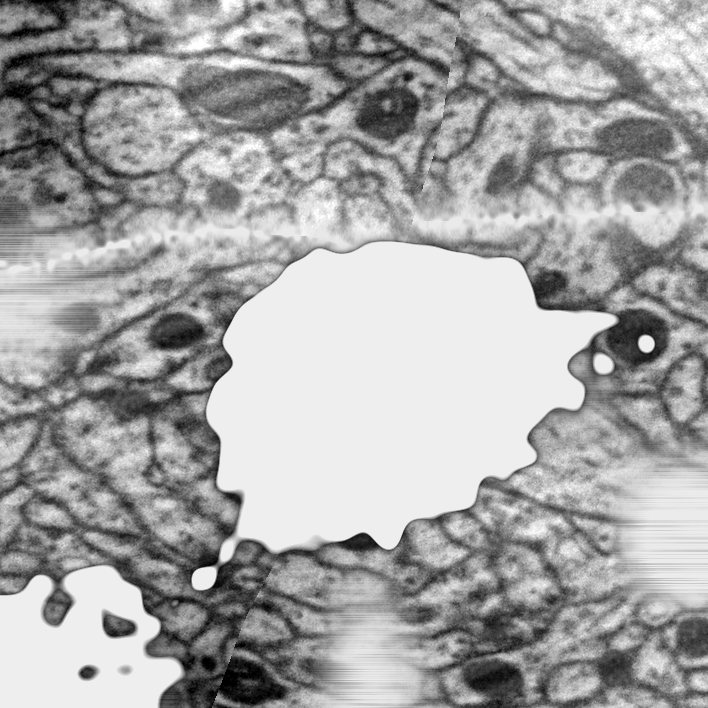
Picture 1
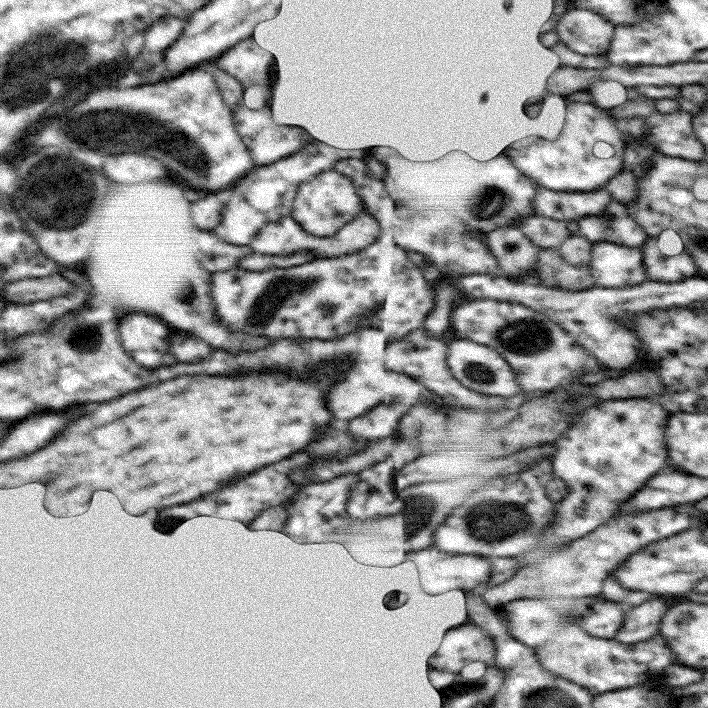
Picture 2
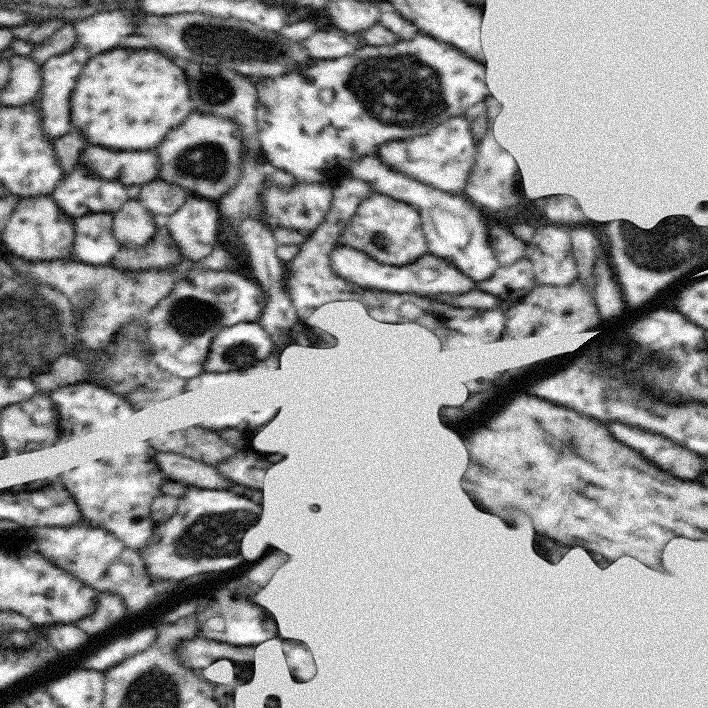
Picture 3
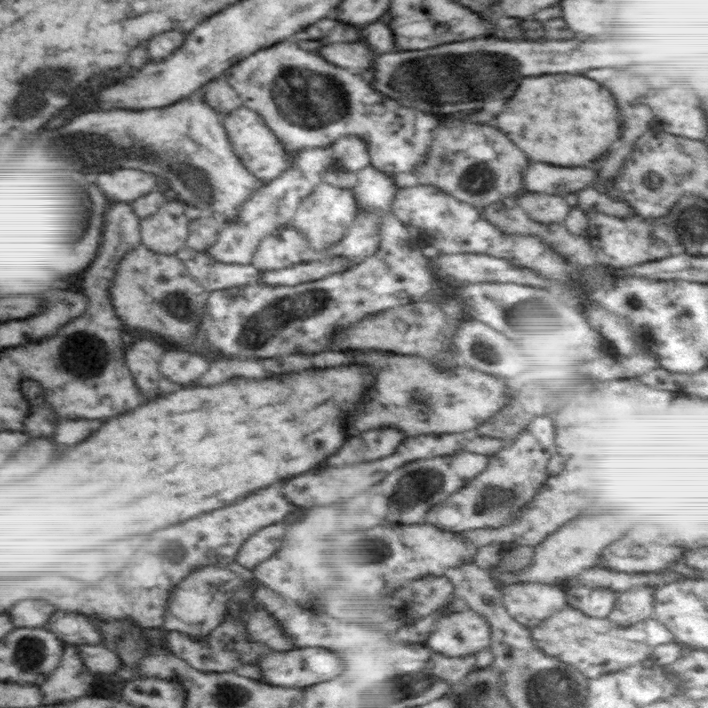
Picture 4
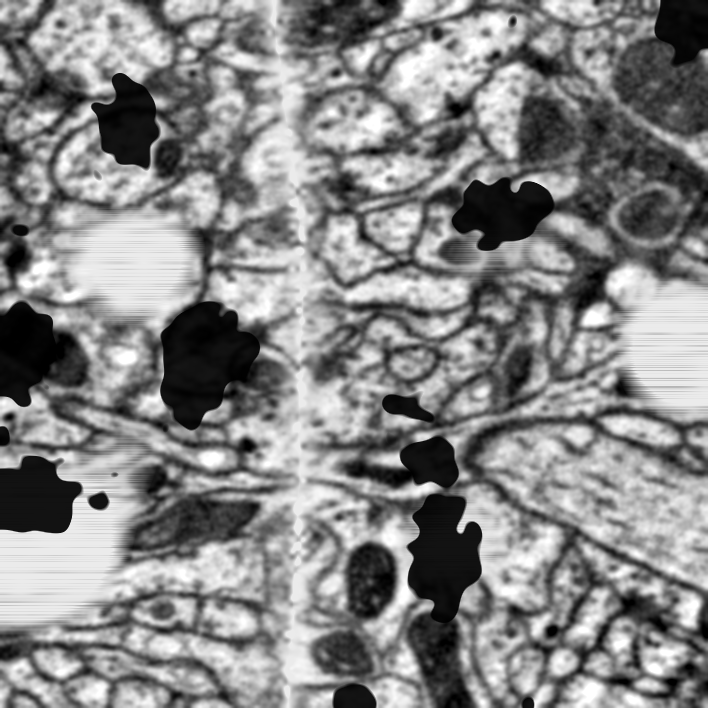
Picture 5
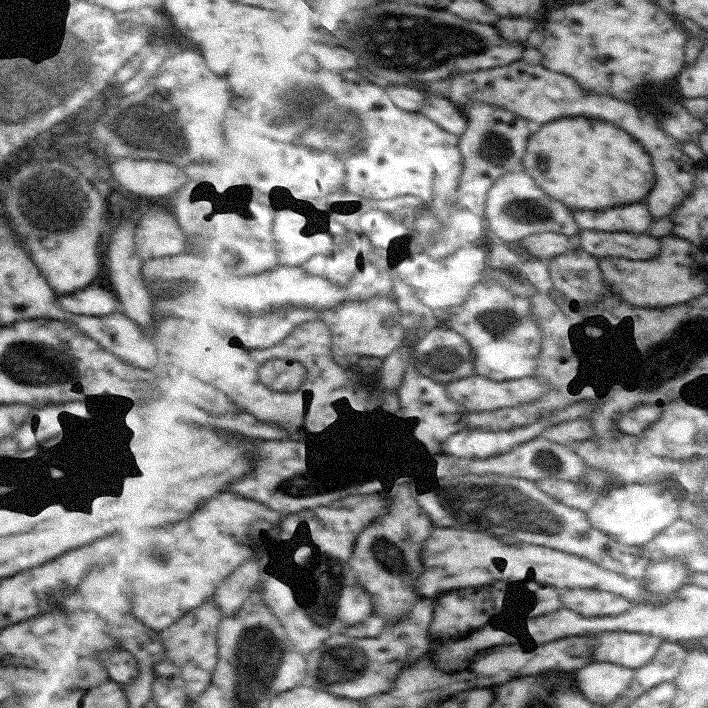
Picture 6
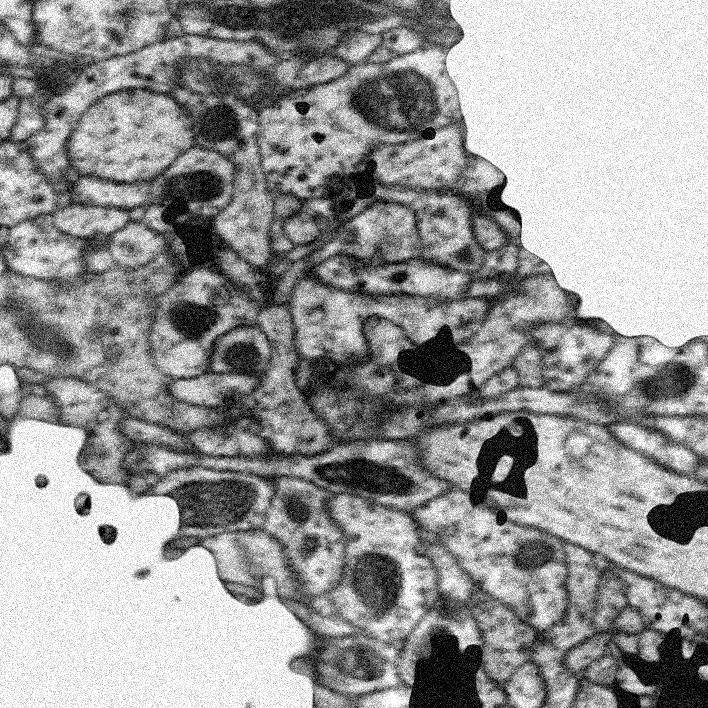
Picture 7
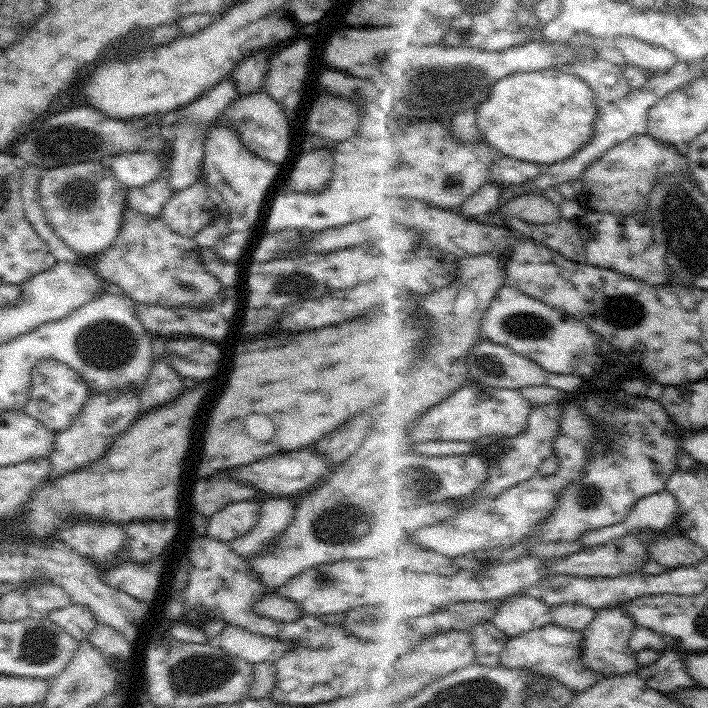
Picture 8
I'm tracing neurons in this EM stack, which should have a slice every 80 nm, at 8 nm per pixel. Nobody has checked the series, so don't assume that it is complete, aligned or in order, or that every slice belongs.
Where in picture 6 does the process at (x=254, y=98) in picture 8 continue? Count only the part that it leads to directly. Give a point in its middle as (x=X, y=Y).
(x=289, y=171)

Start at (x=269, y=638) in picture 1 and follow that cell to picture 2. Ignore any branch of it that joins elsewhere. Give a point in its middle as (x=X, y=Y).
(x=469, y=647)

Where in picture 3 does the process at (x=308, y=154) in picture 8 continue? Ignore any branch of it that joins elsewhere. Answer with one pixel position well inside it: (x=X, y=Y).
(x=391, y=232)

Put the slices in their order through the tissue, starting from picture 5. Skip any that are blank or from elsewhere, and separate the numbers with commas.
5, 6, 7, 3, 2, 4, 1, 8

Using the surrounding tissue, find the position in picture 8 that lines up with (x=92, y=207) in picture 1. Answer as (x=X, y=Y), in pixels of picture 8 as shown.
(x=590, y=199)

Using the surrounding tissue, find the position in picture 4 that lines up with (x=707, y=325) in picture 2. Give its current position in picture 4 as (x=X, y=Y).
(x=707, y=305)

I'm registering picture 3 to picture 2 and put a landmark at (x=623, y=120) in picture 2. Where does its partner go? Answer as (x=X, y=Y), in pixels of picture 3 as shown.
(x=76, y=61)

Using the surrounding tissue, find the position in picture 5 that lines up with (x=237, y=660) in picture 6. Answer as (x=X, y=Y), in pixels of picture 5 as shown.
(x=456, y=648)

